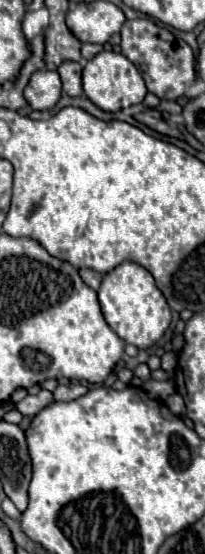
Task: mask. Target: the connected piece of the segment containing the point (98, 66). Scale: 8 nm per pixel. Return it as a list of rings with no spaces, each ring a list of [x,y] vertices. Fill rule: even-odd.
[[[98,52],[82,70],[82,88],[92,104],[104,112],[118,112],[126,104],[140,104],[146,96],[146,84],[136,66],[116,52]]]

